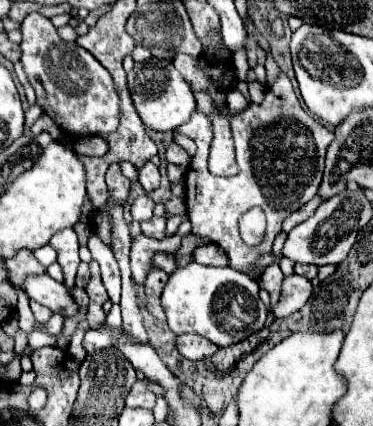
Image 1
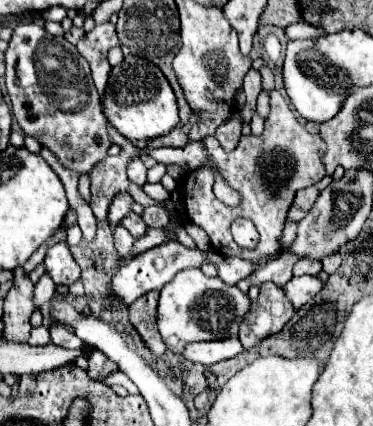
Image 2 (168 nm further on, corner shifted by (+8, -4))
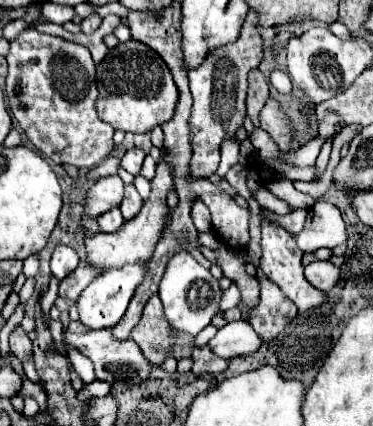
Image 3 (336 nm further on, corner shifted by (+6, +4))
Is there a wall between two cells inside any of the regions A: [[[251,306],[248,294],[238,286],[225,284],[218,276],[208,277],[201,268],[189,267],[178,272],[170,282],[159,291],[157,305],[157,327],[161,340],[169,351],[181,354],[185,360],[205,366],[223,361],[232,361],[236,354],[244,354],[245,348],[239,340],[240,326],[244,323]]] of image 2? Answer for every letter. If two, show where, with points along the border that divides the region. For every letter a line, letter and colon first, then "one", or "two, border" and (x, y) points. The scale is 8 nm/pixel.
A: two, border (238, 337), (191, 341), (183, 348), (181, 353)

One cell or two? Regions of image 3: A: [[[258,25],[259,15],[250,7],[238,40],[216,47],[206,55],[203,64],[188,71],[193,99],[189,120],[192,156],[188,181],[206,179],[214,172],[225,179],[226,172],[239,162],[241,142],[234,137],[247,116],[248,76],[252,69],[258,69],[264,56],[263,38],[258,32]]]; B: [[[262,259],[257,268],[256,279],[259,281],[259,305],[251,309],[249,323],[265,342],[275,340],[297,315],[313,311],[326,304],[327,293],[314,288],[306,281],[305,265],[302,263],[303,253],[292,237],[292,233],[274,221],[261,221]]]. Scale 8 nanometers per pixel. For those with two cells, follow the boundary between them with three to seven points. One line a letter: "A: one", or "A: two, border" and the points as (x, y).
A: two, border (233, 138), (228, 139), (220, 147), (220, 159), (215, 172)
B: two, border (259, 266), (260, 271), (293, 302), (299, 314)

